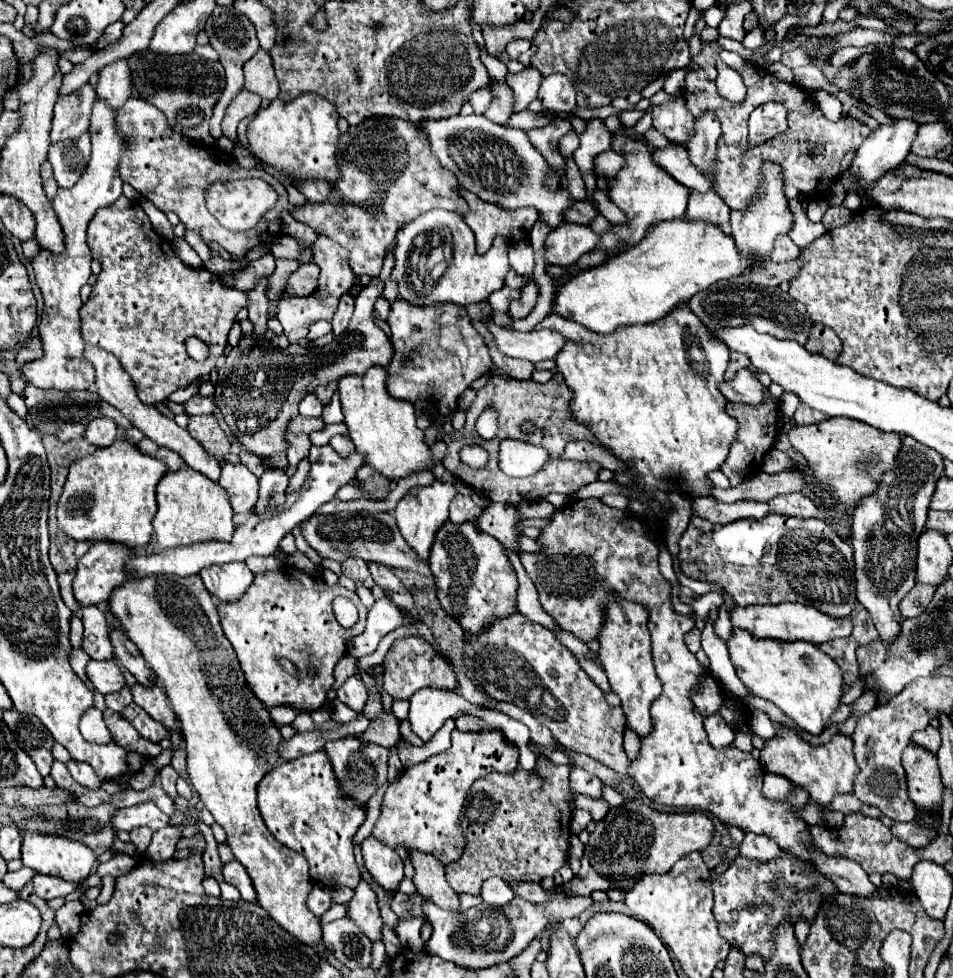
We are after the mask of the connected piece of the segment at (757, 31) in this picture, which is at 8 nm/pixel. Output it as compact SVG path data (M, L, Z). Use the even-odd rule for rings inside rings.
M756 27L752 29L748 34L746 34L744 40L742 41L743 46L747 50L755 50L764 45L764 43L762 27Z

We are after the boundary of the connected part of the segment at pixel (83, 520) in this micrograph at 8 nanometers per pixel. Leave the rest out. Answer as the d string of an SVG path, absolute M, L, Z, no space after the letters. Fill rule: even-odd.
M114 440L108 448L76 460L70 466L64 490L58 500L58 528L68 538L92 542L118 542L132 550L144 548L152 538L152 518L156 516L156 484L166 474L166 466L140 454L128 440Z

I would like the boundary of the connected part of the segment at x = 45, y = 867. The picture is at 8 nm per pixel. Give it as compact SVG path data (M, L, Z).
M28 830L22 842L22 862L24 866L38 870L40 874L52 874L70 882L80 882L90 874L96 862L96 854L78 840L70 840L56 834L38 834L38 832Z

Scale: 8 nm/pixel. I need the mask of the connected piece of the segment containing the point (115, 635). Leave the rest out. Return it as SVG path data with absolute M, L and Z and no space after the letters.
M110 628L110 640L114 646L114 654L120 660L120 664L138 680L138 682L156 682L154 672L144 662L140 650L136 644L118 628Z

